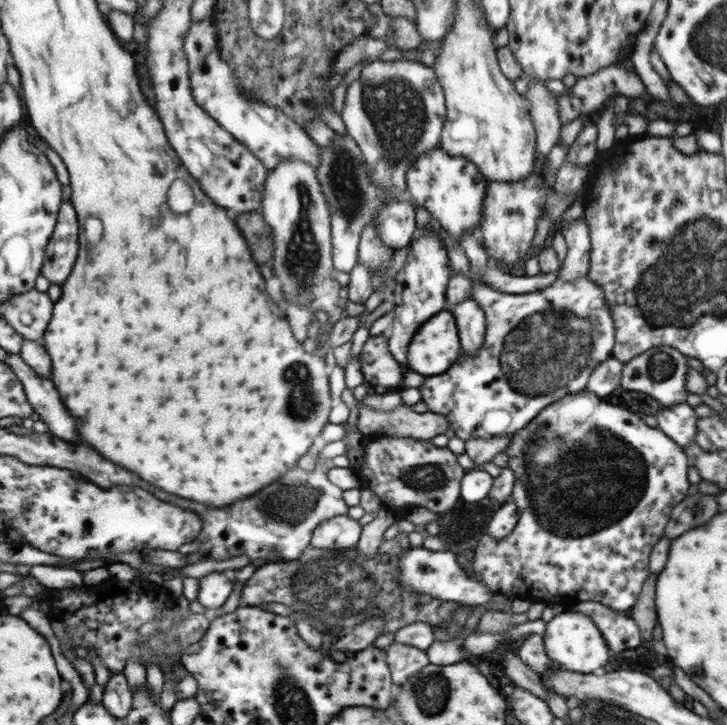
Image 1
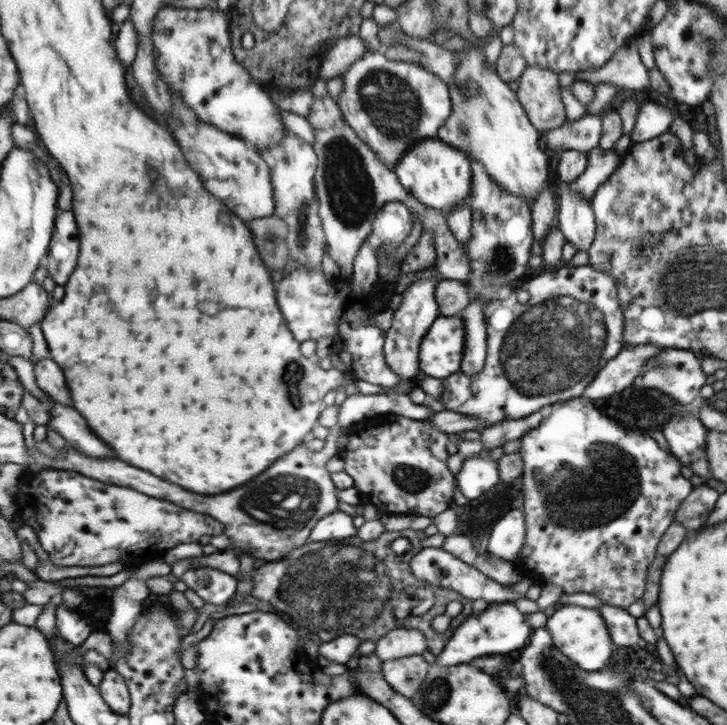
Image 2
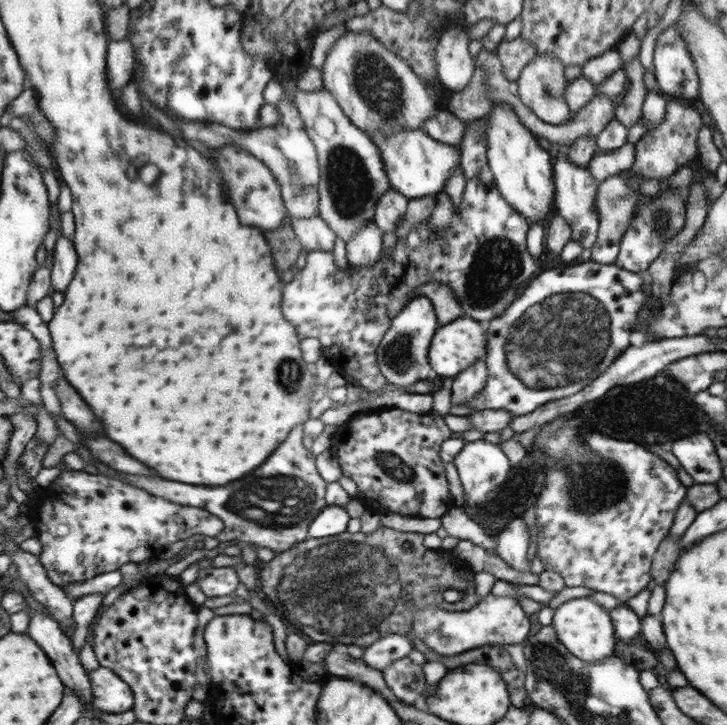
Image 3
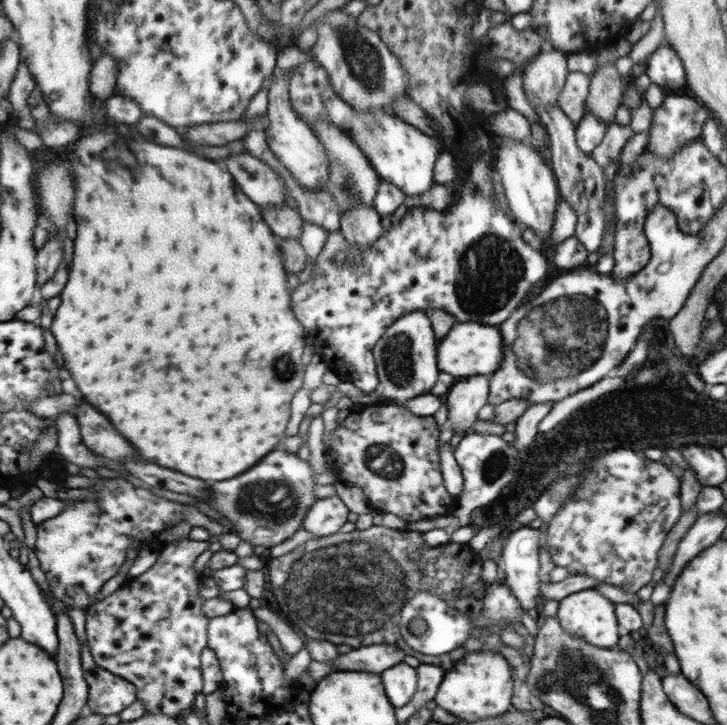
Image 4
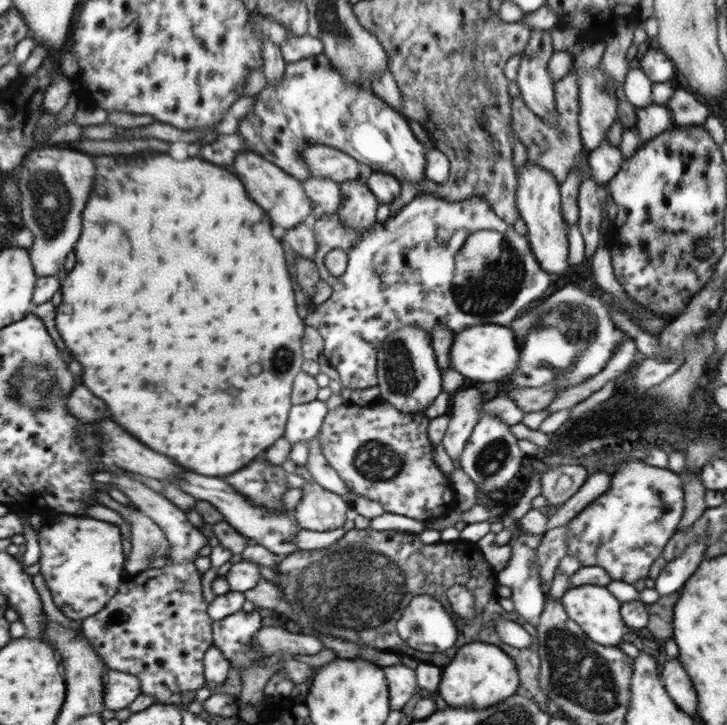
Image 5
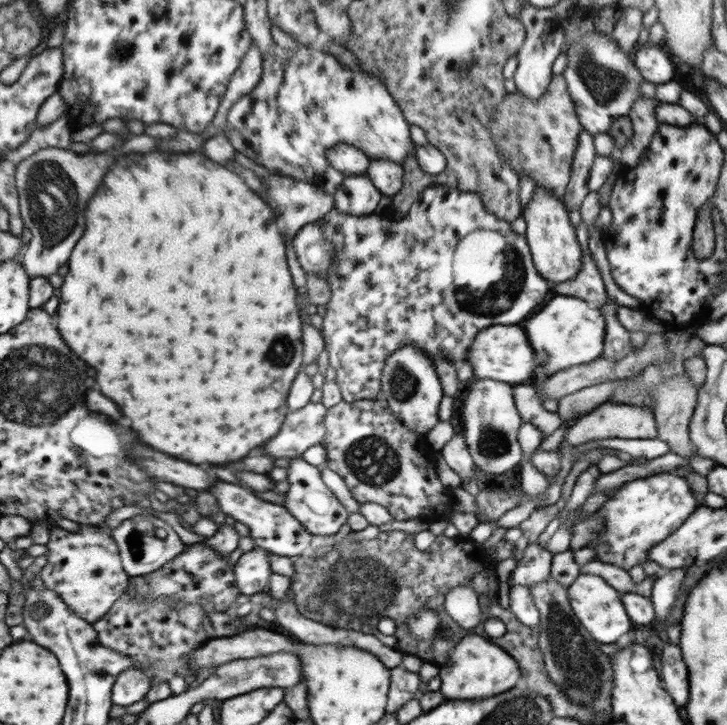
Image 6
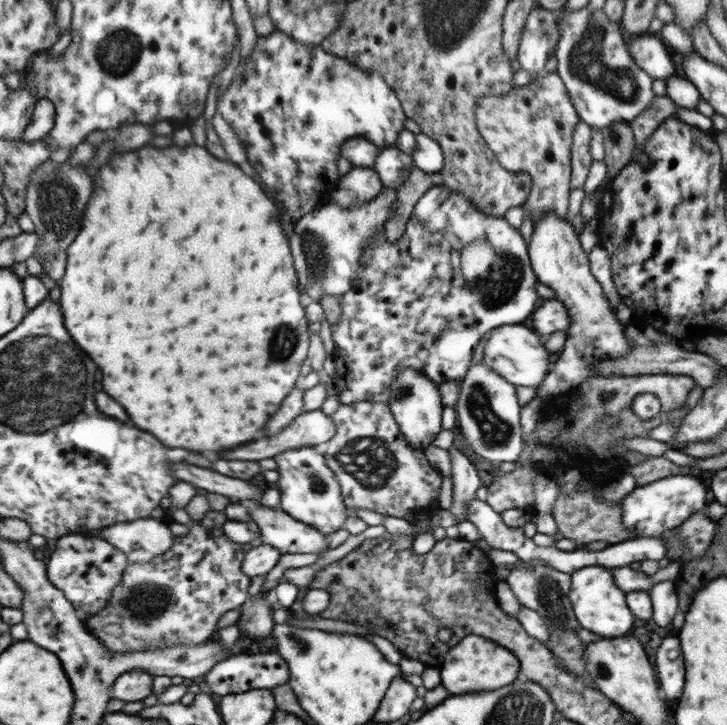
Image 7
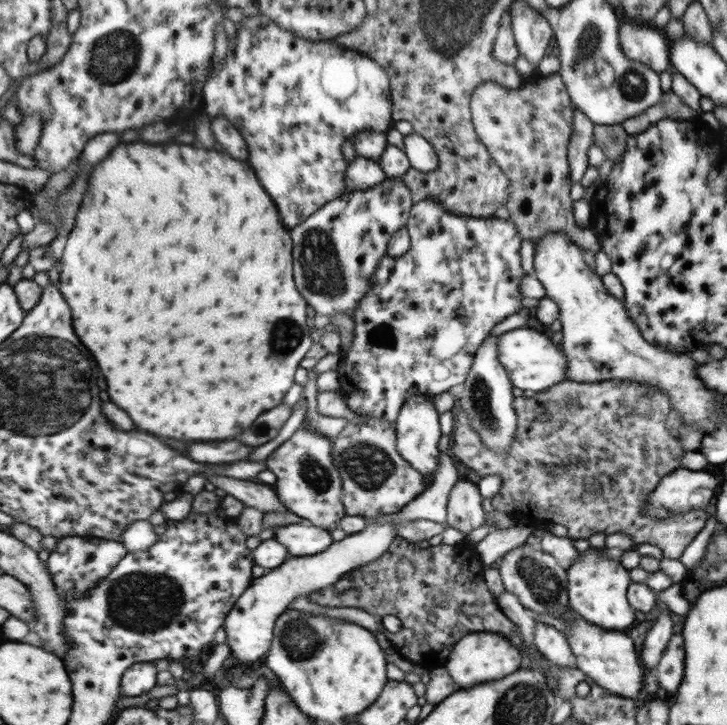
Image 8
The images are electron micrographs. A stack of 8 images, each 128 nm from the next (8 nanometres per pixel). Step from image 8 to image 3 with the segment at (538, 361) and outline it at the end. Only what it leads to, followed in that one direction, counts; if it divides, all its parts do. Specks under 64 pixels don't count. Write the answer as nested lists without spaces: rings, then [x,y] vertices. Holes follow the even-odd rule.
[[[458,317],[439,326],[432,337],[429,346],[430,366],[439,378],[456,377],[474,365],[476,361],[484,360],[488,354],[488,330],[486,325],[470,317]]]

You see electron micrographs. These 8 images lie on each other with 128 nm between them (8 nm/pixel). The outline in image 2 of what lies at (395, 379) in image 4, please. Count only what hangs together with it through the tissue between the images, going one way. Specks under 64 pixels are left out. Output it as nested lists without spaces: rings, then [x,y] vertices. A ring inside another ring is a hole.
[[[434,264],[415,271],[415,276],[416,281],[402,293],[402,303],[394,312],[391,327],[386,333],[386,344],[383,346],[388,366],[405,383],[412,383],[421,376],[418,353],[422,336],[428,332],[428,328],[432,326],[434,320],[442,316],[442,312],[439,310],[438,297],[435,294],[439,284],[437,266]]]

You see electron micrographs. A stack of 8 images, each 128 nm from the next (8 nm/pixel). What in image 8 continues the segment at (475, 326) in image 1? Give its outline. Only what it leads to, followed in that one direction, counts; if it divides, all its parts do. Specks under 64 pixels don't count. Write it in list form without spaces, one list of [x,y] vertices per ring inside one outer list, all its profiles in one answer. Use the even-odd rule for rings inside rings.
[[[458,476],[451,488],[447,500],[447,520],[448,527],[460,530],[465,536],[486,524],[482,495],[478,485],[468,477]]]

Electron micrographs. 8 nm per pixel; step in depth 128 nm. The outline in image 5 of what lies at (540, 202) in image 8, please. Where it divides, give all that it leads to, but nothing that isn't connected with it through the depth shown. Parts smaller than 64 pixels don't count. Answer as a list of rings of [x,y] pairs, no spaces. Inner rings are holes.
[[[571,71],[554,84],[556,110],[559,112],[557,122],[547,122],[532,112],[524,103],[522,96],[512,98],[512,126],[522,144],[526,147],[527,160],[530,164],[550,171],[560,182],[568,177],[570,168],[576,162],[578,152],[582,150],[582,138],[579,130],[580,88],[579,79]]]

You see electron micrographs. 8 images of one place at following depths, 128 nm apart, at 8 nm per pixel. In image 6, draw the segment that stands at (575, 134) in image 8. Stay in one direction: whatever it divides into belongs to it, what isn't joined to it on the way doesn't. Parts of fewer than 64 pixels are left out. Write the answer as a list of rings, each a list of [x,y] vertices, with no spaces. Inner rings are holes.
[[[585,130],[580,132],[578,150],[576,150],[574,162],[572,162],[572,176],[570,176],[570,182],[563,194],[568,212],[573,208],[579,208],[590,191],[587,182],[596,158],[593,140],[594,137],[589,132]]]

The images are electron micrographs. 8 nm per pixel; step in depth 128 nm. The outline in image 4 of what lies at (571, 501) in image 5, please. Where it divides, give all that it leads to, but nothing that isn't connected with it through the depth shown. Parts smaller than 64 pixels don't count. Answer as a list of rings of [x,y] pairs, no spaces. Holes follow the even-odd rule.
[[[524,525],[522,528],[517,529],[516,532],[512,532],[508,539],[505,541],[503,546],[503,552],[501,553],[500,564],[502,565],[501,570],[501,581],[502,583],[512,591],[512,594],[518,598],[523,610],[530,610],[531,608],[540,609],[543,602],[539,595],[540,580],[539,580],[539,542],[541,532],[538,529],[532,529]]]

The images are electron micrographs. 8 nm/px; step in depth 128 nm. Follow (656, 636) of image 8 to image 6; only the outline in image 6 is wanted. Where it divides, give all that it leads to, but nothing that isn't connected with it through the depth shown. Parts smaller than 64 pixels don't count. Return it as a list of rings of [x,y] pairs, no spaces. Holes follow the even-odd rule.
[[[676,568],[667,570],[662,578],[655,578],[650,600],[652,601],[658,619],[665,619],[665,616],[674,606],[676,597],[684,581],[685,569]]]

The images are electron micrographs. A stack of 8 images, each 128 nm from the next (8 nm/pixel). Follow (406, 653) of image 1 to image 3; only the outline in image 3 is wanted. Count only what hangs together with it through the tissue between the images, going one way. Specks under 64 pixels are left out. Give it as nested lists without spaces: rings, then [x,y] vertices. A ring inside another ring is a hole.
[[[408,657],[395,660],[381,671],[389,690],[406,704],[414,704],[425,692],[427,678],[423,665],[416,664]]]

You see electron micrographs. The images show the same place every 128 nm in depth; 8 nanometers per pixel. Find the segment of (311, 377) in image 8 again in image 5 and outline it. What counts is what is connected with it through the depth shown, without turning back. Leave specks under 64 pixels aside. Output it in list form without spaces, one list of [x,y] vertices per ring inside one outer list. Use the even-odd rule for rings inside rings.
[[[316,399],[312,402],[307,402],[306,404],[293,404],[291,410],[294,410],[294,412],[290,412],[290,420],[287,421],[286,432],[283,436],[292,444],[301,440],[310,442],[312,437],[319,434],[320,427],[328,413],[326,403]]]

